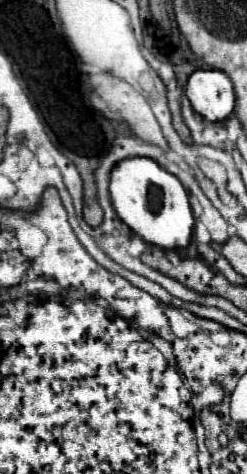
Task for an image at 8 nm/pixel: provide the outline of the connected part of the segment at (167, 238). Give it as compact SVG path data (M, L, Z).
M146 157L120 161L112 169L110 195L118 217L132 229L134 235L138 235L148 245L160 247L164 251L186 249L190 245L194 233L194 217L188 193L182 183L174 175L166 173L156 161Z

